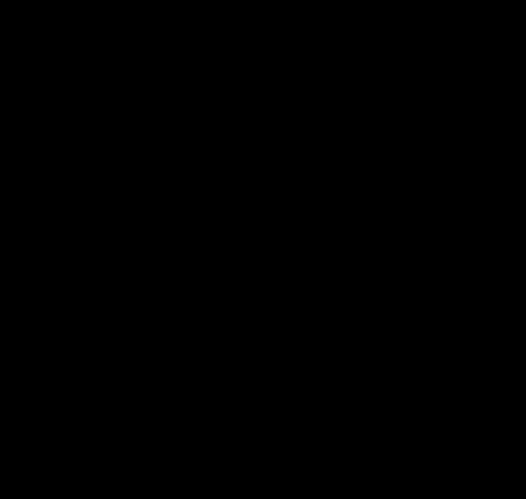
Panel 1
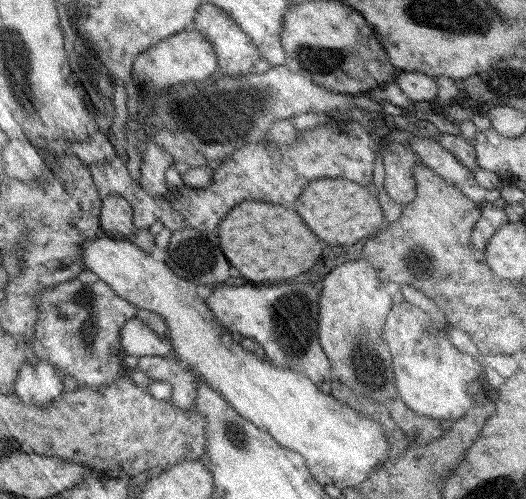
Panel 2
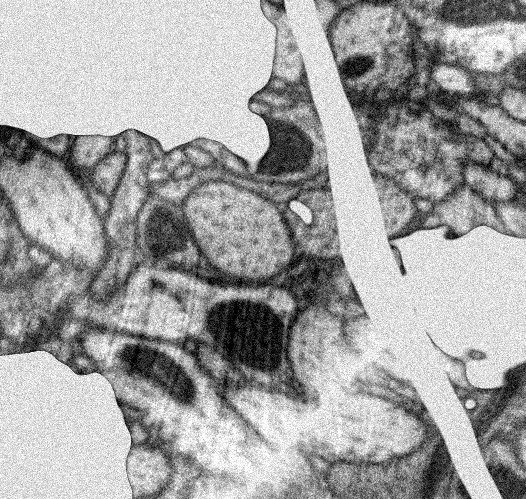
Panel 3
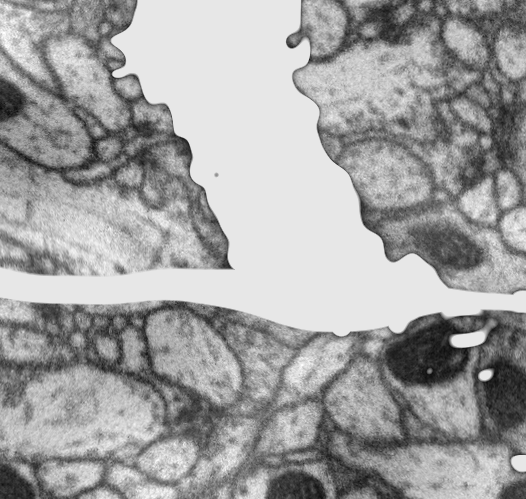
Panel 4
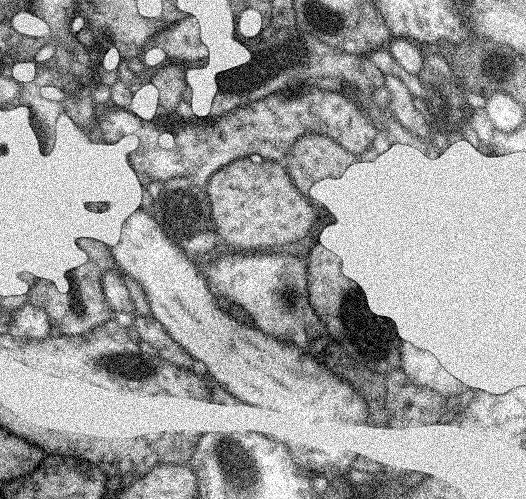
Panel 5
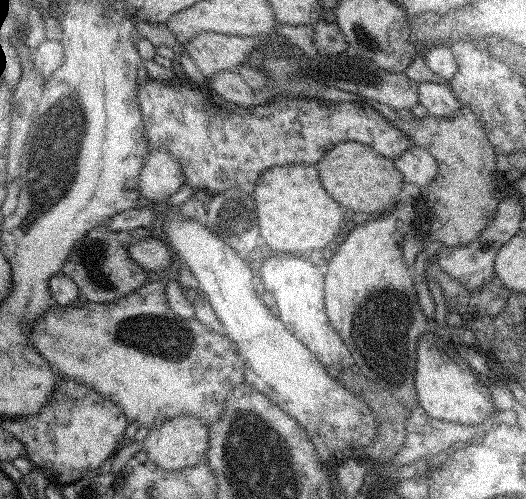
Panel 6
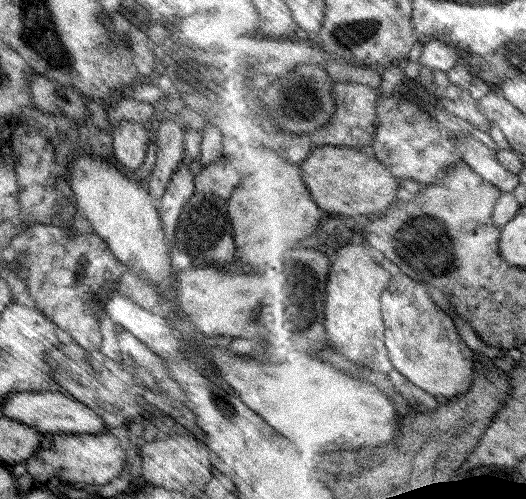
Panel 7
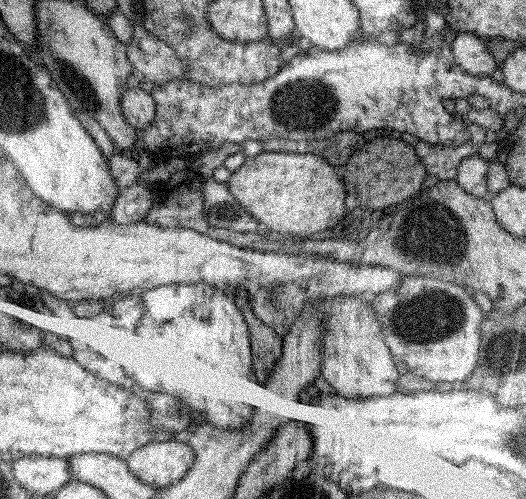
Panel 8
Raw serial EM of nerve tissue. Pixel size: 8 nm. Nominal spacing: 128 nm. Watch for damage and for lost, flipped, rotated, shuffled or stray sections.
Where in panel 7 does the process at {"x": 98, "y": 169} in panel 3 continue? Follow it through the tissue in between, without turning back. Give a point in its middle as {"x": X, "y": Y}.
{"x": 170, "y": 142}

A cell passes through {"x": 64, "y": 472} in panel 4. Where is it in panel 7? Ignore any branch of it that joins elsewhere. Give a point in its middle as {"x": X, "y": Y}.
{"x": 13, "y": 442}

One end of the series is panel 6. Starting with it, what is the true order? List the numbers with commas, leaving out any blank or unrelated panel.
6, 5, 2, 7, 3, 8, 4

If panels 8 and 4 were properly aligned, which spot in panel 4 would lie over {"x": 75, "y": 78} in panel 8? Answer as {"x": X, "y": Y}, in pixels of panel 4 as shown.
{"x": 66, "y": 84}

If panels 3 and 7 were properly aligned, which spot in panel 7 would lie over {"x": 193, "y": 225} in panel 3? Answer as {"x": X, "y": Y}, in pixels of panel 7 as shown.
{"x": 239, "y": 215}

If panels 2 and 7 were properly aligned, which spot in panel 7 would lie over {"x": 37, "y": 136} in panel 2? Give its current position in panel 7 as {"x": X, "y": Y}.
{"x": 44, "y": 65}

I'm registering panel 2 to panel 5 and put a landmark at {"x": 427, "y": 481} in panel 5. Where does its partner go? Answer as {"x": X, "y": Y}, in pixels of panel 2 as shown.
{"x": 438, "y": 461}

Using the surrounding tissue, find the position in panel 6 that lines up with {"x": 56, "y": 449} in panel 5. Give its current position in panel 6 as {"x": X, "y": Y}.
{"x": 89, "y": 383}

